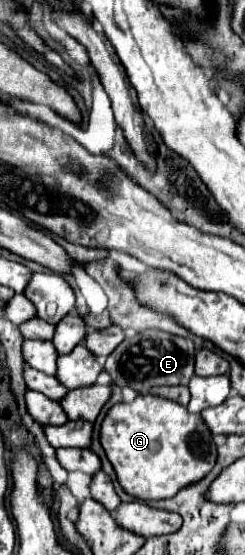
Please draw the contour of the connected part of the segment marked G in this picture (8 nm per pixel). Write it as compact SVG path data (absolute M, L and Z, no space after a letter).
M139 393L131 403L113 405L101 423L99 441L123 491L143 501L175 495L181 487L205 477L217 459L211 431L201 417L151 393Z

